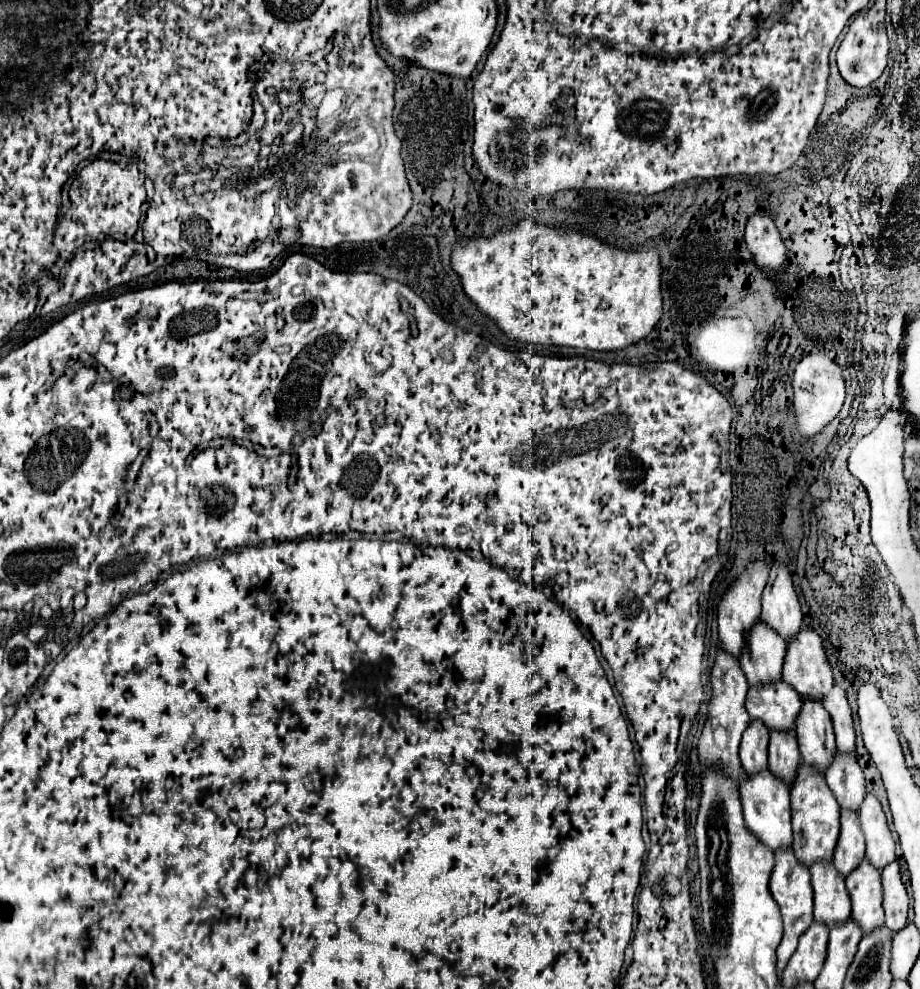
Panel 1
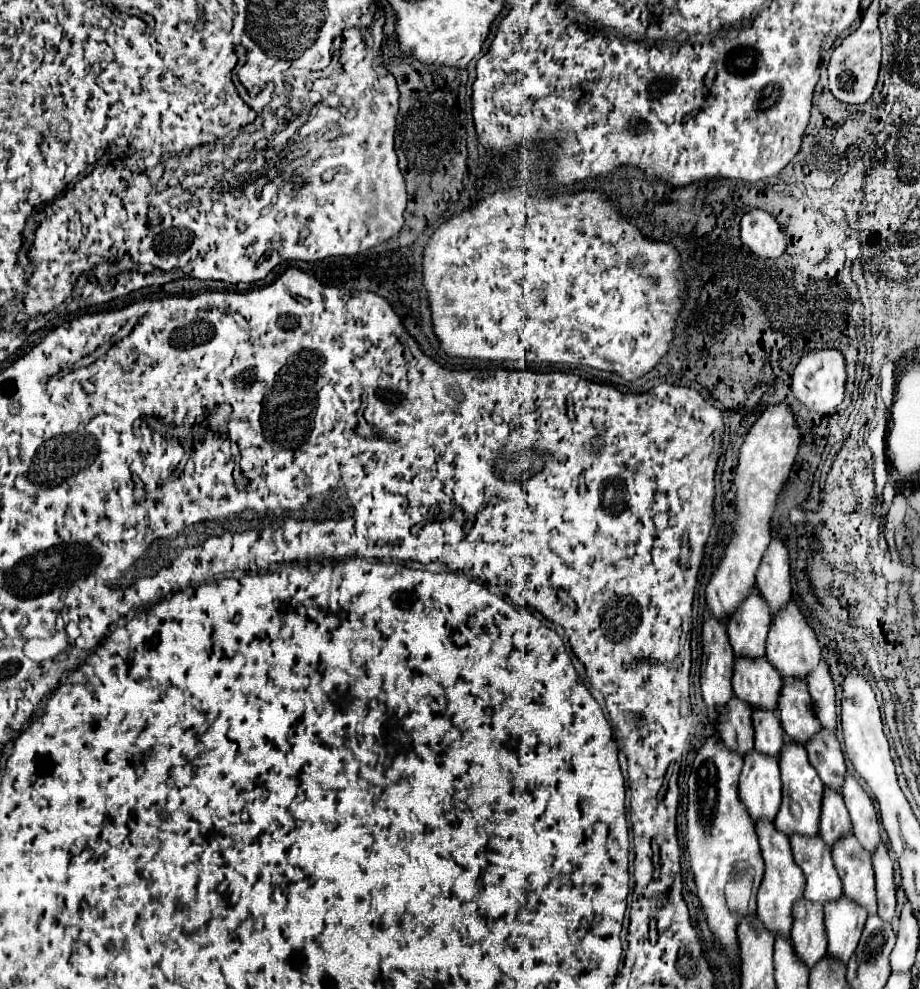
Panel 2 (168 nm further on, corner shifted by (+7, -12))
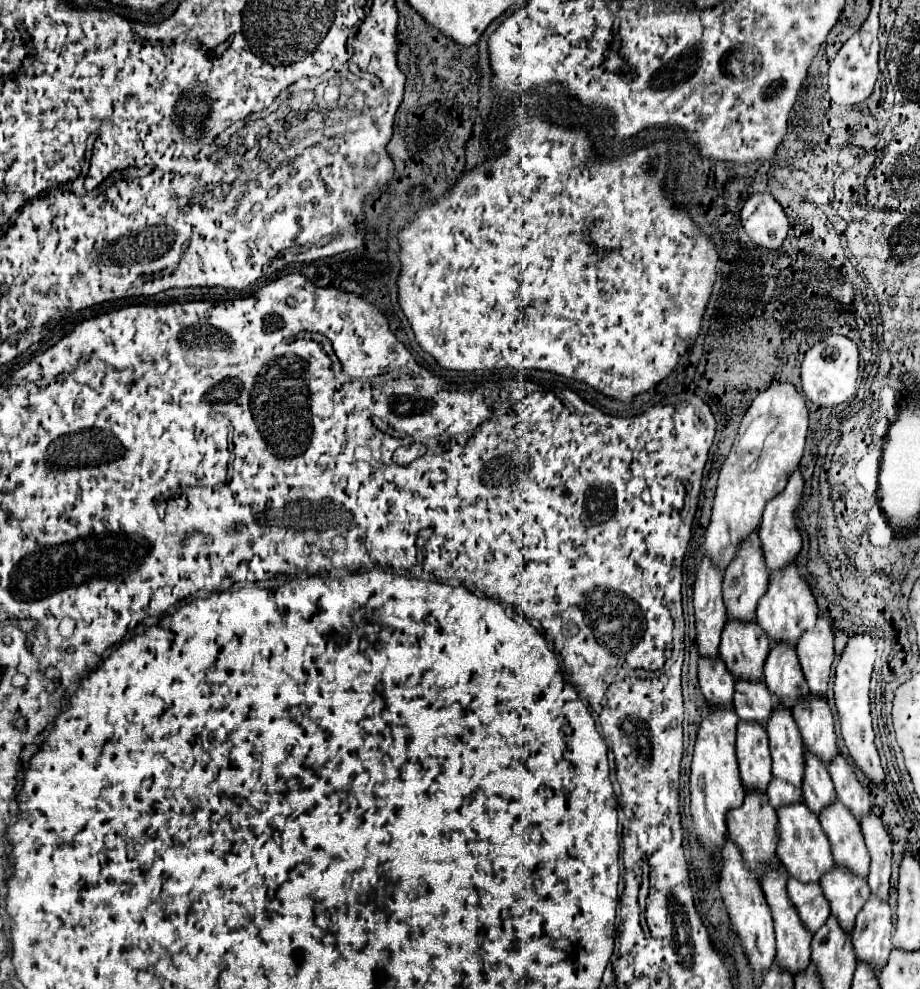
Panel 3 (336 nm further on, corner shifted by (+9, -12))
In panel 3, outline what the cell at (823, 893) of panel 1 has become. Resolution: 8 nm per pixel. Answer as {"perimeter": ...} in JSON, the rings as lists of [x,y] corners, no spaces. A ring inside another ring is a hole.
{"perimeter":[[[790,803],[788,807],[778,807],[778,847],[776,855],[788,869],[788,873],[804,883],[820,881],[820,877],[832,869],[832,849],[828,837],[824,835],[818,815],[812,815],[804,803]]]}

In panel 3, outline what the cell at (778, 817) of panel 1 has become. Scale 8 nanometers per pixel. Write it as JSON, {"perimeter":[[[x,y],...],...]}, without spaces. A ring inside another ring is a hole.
{"perimeter":[[[738,723],[736,757],[746,789],[766,789],[772,779],[768,735],[760,723]]]}

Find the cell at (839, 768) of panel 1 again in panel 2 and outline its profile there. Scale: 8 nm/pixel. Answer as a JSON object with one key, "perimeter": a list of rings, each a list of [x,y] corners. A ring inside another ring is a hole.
{"perimeter":[[[822,729],[806,745],[806,751],[808,751],[810,763],[818,771],[824,787],[840,793],[844,777],[846,777],[846,761],[844,761],[844,753],[840,749],[836,735]]]}

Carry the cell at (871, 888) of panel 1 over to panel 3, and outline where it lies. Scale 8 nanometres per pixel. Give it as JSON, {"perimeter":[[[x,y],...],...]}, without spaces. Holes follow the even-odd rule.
{"perimeter":[[[836,799],[836,803],[832,803],[832,807],[828,807],[828,811],[824,811],[824,815],[818,817],[824,833],[830,839],[834,861],[866,877],[870,859],[858,819],[854,819],[854,815],[848,813],[840,799]]]}

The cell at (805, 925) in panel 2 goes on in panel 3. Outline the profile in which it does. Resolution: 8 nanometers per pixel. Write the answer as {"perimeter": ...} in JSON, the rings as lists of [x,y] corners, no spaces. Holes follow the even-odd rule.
{"perimeter":[[[788,879],[788,895],[794,903],[794,907],[800,913],[802,923],[808,931],[818,931],[818,927],[824,925],[824,921],[830,917],[828,899],[824,899],[824,893],[820,891],[820,883],[800,883],[798,879]]]}

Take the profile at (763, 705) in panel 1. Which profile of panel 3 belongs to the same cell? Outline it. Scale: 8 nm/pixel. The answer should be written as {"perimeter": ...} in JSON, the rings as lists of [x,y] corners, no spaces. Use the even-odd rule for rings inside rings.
{"perimeter":[[[728,619],[720,639],[720,657],[736,679],[760,681],[768,651],[768,637],[758,623],[732,623]]]}

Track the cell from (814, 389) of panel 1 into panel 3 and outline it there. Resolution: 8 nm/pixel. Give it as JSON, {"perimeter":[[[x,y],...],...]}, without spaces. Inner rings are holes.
{"perimeter":[[[832,335],[806,351],[802,361],[802,393],[806,399],[820,407],[834,407],[856,395],[860,353],[852,339],[844,335]]]}

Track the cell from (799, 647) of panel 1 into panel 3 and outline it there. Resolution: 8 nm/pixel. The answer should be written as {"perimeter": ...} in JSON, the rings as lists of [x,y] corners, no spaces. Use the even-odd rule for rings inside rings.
{"perimeter":[[[792,561],[784,571],[778,571],[776,575],[770,575],[768,579],[768,591],[764,593],[764,599],[760,599],[756,607],[756,621],[762,625],[770,641],[784,641],[790,647],[796,647],[800,635],[814,627],[818,615],[818,605],[812,595],[812,589],[808,581],[798,573],[796,561]]]}

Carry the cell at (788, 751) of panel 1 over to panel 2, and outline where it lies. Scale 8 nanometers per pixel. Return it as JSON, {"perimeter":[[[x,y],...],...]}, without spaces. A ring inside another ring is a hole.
{"perimeter":[[[754,709],[752,721],[754,721],[754,733],[756,733],[754,735],[756,751],[778,759],[784,747],[784,731],[782,731],[780,719],[774,713]]]}

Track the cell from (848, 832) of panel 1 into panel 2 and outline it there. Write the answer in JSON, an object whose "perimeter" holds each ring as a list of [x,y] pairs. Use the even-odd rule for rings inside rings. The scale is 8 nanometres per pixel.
{"perimeter":[[[824,789],[822,799],[822,819],[820,819],[820,837],[832,849],[838,839],[850,833],[850,817],[840,793]]]}

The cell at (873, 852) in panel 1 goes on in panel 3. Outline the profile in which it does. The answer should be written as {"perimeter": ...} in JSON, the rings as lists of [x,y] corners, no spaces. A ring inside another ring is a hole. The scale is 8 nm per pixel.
{"perimeter":[[[838,753],[832,763],[828,763],[828,773],[834,781],[838,799],[854,813],[854,817],[860,819],[862,815],[866,815],[870,811],[870,797],[842,753]]]}

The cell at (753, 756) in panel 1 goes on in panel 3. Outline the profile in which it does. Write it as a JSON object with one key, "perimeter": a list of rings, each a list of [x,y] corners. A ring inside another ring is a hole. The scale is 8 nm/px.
{"perimeter":[[[698,659],[698,679],[708,705],[730,707],[734,697],[734,679],[728,675],[722,659]]]}

